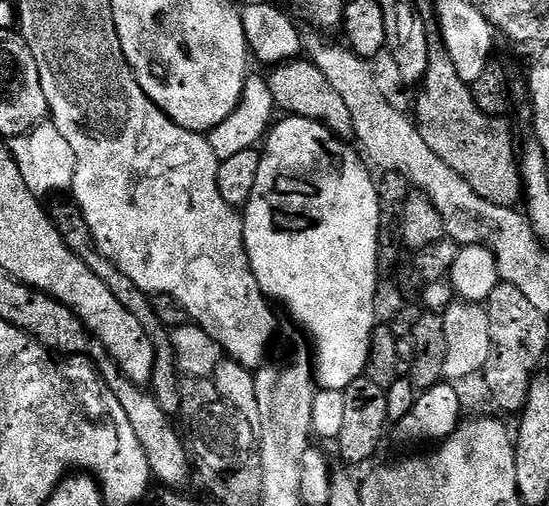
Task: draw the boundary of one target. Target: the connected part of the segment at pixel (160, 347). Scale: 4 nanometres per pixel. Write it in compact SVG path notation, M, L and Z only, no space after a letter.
M74 201L59 202L55 207L50 207L49 213L51 221L55 223L60 236L63 237L69 249L91 269L93 276L97 276L97 280L101 280L101 284L105 284L105 288L109 288L109 292L113 292L113 296L117 296L117 300L121 300L121 304L136 320L141 320L141 324L145 328L147 335L151 337L151 343L155 349L155 364L150 381L155 399L157 404L161 404L161 408L165 413L172 416L178 415L183 409L183 397L181 396L183 383L179 373L179 366L175 362L175 353L173 352L168 327L164 326L157 316L152 299L144 290L137 288L137 284L133 284L133 280L129 280L129 276L125 276L125 272L121 272L117 268L117 264L113 264L113 260L109 260L109 256L105 256L101 252L101 248L89 228L85 216Z

